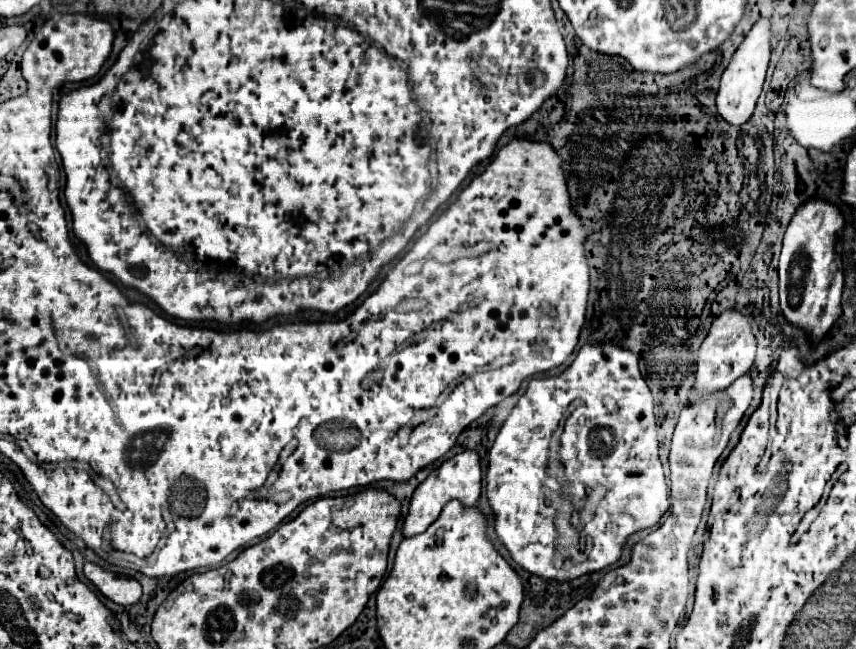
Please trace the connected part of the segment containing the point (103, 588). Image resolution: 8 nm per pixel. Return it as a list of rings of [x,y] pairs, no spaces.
[[[96,563],[84,565],[84,575],[100,589],[100,593],[118,605],[132,605],[142,595],[142,585],[134,577],[120,577]]]

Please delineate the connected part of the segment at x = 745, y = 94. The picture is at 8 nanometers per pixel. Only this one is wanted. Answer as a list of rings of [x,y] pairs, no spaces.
[[[758,19],[754,23],[754,27],[750,29],[750,33],[746,35],[746,39],[734,51],[730,65],[726,67],[726,71],[722,75],[720,89],[716,95],[716,107],[718,107],[718,113],[732,125],[746,123],[750,119],[750,115],[754,113],[754,105],[762,93],[762,85],[764,85],[764,77],[766,77],[766,69],[768,69],[768,61],[770,61],[770,53],[772,53],[770,41],[772,41],[770,19]]]

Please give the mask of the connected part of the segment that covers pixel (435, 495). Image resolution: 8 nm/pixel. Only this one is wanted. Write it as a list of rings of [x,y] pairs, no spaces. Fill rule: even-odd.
[[[464,449],[462,453],[454,455],[452,459],[444,461],[438,469],[434,469],[414,491],[412,501],[410,501],[410,511],[406,515],[404,521],[404,537],[410,535],[418,535],[422,531],[428,529],[430,523],[434,523],[442,511],[442,507],[452,501],[458,499],[464,505],[474,505],[478,501],[482,493],[482,467],[480,467],[480,455],[474,449]]]

